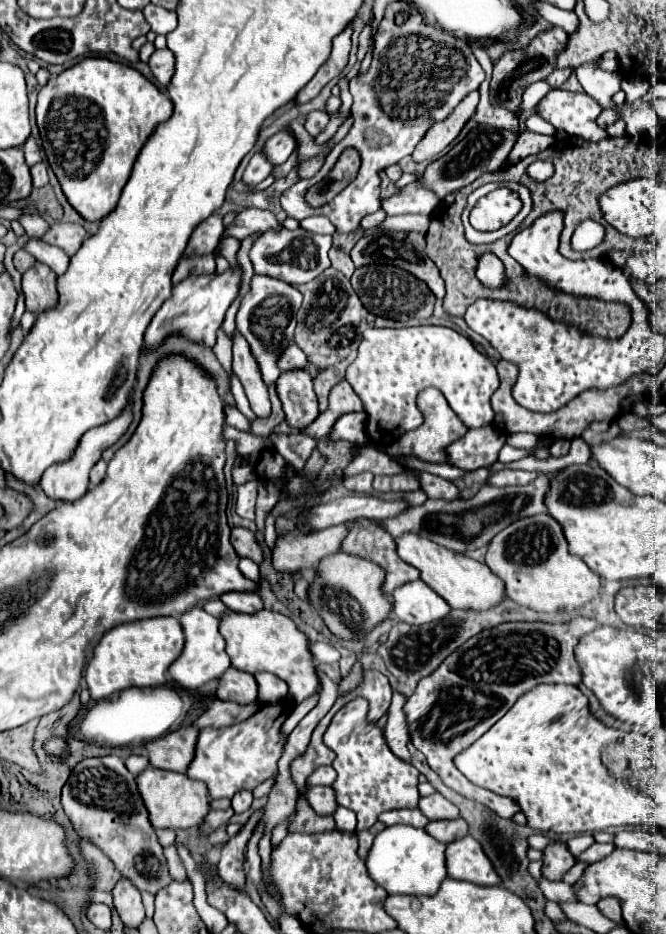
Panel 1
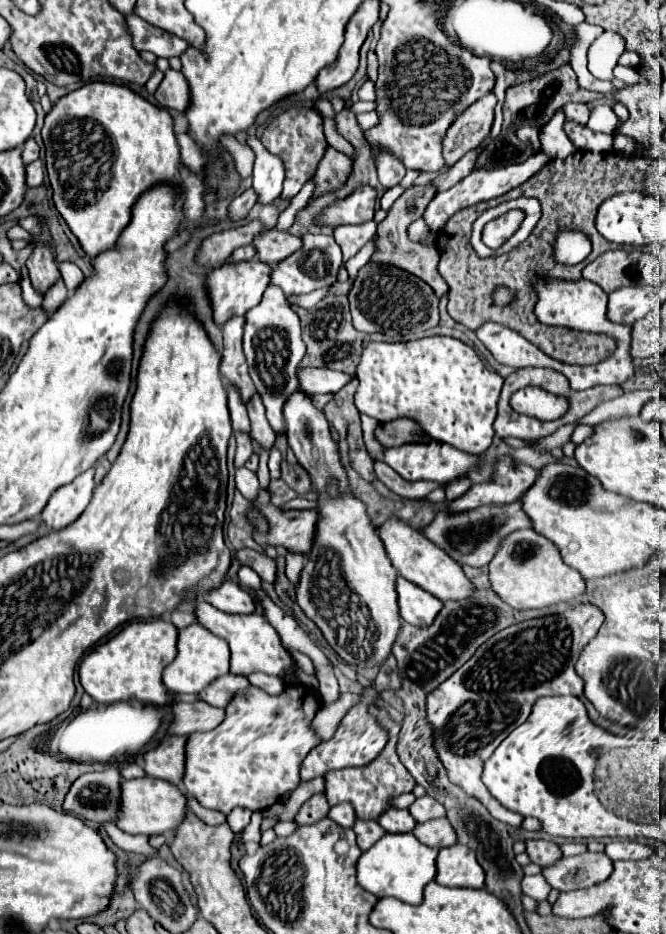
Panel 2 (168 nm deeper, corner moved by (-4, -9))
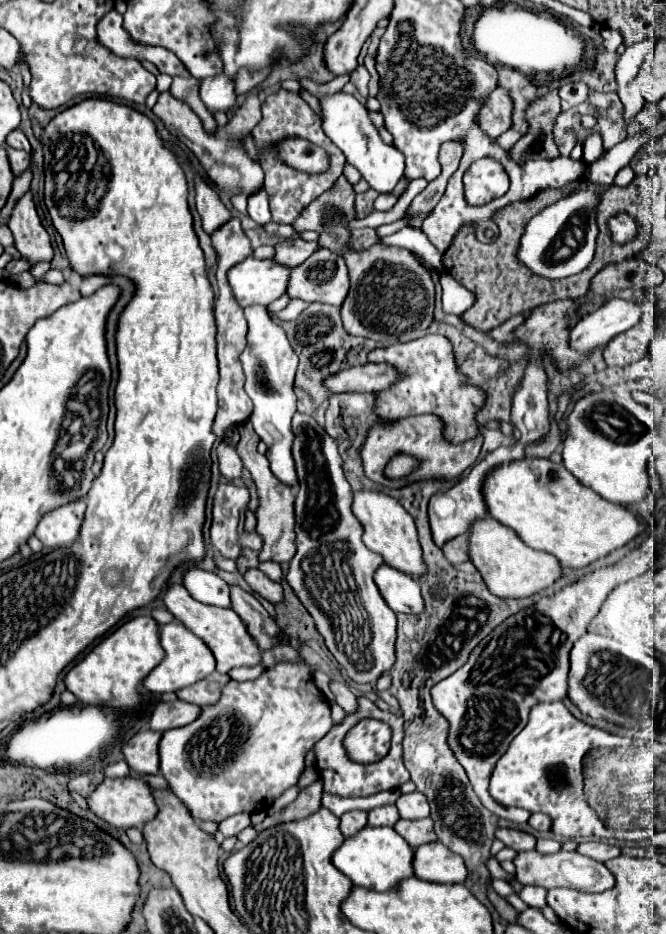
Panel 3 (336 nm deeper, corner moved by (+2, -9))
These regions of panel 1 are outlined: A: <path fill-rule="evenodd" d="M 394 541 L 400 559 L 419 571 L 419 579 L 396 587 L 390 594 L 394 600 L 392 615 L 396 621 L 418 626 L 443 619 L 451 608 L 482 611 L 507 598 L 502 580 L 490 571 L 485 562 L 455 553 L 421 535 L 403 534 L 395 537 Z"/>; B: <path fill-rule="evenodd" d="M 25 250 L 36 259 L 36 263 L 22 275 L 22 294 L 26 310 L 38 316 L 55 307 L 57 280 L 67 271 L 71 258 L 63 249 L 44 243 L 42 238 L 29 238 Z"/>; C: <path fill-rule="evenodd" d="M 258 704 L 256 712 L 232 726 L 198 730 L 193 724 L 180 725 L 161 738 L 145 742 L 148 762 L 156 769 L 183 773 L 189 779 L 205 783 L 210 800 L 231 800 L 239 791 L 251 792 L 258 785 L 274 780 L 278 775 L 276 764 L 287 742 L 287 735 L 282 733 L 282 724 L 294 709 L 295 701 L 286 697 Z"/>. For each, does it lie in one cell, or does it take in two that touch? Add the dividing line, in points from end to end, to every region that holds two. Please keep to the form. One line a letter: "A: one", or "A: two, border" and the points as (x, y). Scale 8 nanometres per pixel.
A: two, border (419, 578), (435, 592), (451, 607)
B: two, border (36, 261), (44, 262), (58, 276)
C: two, border (199, 730), (195, 741), (193, 757), (187, 765), (185, 774)

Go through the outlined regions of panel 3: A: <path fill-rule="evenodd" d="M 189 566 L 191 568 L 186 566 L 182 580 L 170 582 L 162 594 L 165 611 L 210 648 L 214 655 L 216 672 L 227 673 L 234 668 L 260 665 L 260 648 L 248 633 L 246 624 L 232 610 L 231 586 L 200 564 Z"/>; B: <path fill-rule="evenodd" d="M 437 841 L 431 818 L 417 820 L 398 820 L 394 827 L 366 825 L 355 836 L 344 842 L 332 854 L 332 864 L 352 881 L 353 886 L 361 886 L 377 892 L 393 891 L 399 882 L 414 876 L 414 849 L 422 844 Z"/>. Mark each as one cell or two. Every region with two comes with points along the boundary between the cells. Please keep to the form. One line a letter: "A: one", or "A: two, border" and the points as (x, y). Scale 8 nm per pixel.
A: two, border (179, 581), (199, 601), (211, 605), (230, 607)
B: two, border (393, 827), (402, 838), (413, 849)

